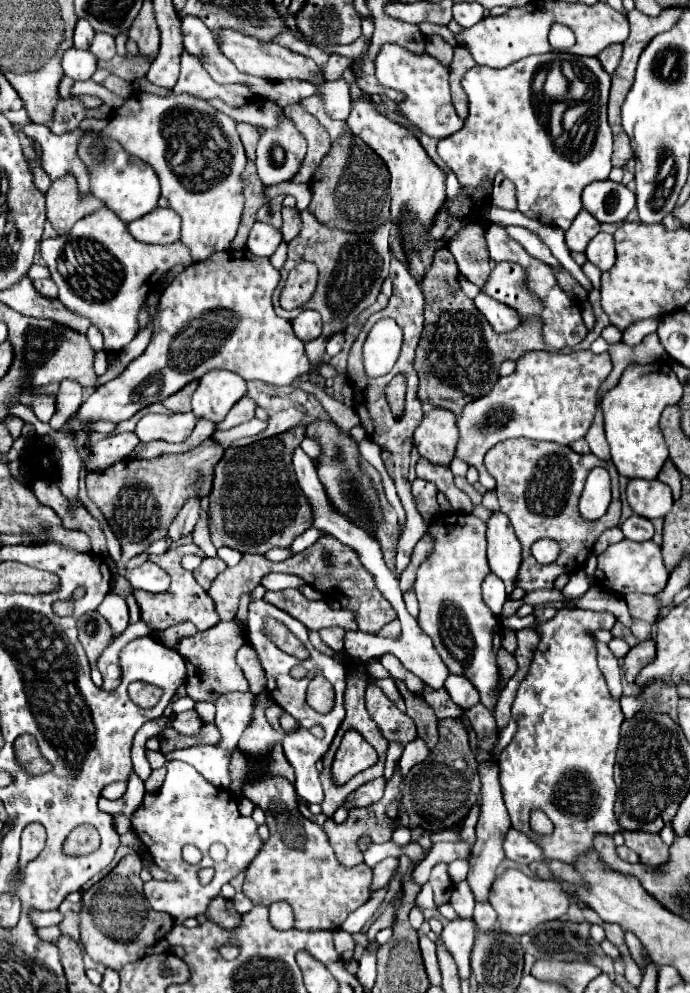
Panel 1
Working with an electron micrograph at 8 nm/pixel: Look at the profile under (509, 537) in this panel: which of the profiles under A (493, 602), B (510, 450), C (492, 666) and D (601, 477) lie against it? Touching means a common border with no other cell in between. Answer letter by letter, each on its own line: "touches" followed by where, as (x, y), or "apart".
A: touches (501, 579)
B: touches (517, 539)
C: touches (486, 547)
D: apart

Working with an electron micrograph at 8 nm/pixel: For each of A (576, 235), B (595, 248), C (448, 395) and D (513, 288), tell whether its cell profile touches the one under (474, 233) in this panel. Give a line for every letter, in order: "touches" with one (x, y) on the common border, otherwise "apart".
A: apart
B: apart
C: touches (454, 259)
D: touches (487, 279)

